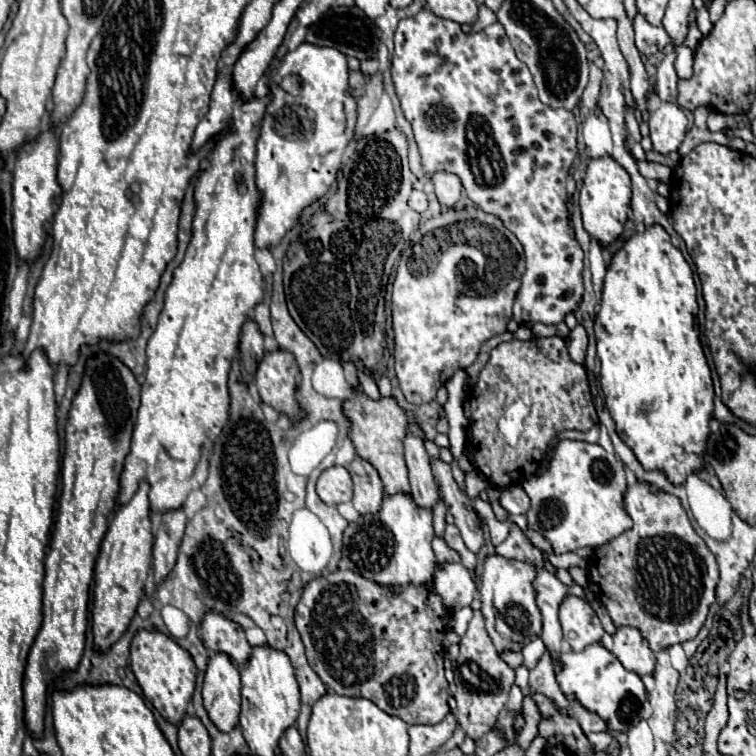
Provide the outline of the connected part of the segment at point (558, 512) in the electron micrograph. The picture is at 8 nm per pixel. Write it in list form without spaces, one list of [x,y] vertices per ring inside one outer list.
[[[562,439],[548,469],[540,477],[524,481],[524,491],[532,501],[526,517],[530,527],[542,533],[556,553],[576,551],[586,545],[600,547],[632,527],[632,519],[622,507],[624,489],[624,467],[614,453],[604,451],[596,443]]]

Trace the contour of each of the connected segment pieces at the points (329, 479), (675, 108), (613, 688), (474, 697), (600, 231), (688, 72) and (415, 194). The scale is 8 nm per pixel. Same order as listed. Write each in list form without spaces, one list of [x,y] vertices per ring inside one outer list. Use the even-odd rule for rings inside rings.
[[[330,467],[322,471],[316,483],[316,493],[326,505],[338,505],[352,499],[352,479],[344,467]]]
[[[660,103],[660,107],[650,113],[648,127],[650,127],[650,139],[654,145],[654,151],[672,153],[680,147],[684,139],[688,119],[680,109],[680,105]]]
[[[592,643],[584,651],[568,651],[560,655],[562,669],[556,673],[556,681],[564,695],[576,695],[576,701],[602,717],[610,731],[628,731],[636,721],[648,719],[652,709],[646,701],[646,687],[642,677],[628,671],[602,643]]]
[[[474,611],[468,631],[460,639],[460,655],[456,659],[454,683],[456,683],[454,699],[458,703],[458,723],[466,731],[466,735],[476,741],[492,729],[498,713],[508,701],[508,691],[514,683],[514,671],[500,659],[498,651],[494,649],[480,611]]]
[[[610,155],[590,159],[584,175],[584,185],[580,189],[580,209],[582,209],[584,229],[602,245],[612,243],[622,233],[624,221],[628,217],[630,195],[632,189],[630,189],[628,173],[624,173],[624,169],[620,169],[620,165],[616,165],[616,161],[612,161]]]
[[[680,47],[676,49],[676,73],[680,79],[690,79],[692,77],[692,51],[688,47]]]
[[[414,189],[414,191],[412,191],[412,195],[410,195],[410,199],[408,199],[408,205],[410,205],[414,211],[422,213],[422,211],[428,207],[426,193],[424,193],[424,191],[418,191],[418,189]]]

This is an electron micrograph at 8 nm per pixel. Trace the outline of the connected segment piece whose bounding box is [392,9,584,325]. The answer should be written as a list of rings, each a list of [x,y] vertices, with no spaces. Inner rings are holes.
[[[422,9],[420,13],[412,15],[412,17],[406,17],[400,21],[396,33],[394,33],[394,55],[392,55],[392,79],[394,79],[394,87],[396,87],[396,93],[398,93],[398,99],[402,103],[402,111],[404,111],[404,117],[410,121],[412,129],[414,129],[414,139],[418,143],[418,149],[420,149],[420,155],[422,155],[422,165],[424,165],[424,171],[428,175],[432,175],[434,171],[442,169],[442,171],[450,171],[450,173],[456,173],[468,193],[468,197],[486,213],[498,217],[506,229],[510,229],[516,239],[522,243],[524,247],[524,253],[526,253],[526,271],[522,275],[522,285],[518,289],[518,295],[516,295],[516,301],[514,301],[514,321],[518,325],[528,325],[528,323],[546,323],[546,325],[556,325],[560,321],[564,321],[566,313],[574,311],[578,307],[578,303],[582,301],[582,293],[584,293],[584,283],[582,283],[582,249],[578,245],[578,241],[574,241],[574,233],[568,225],[568,209],[566,209],[566,189],[564,189],[564,183],[570,175],[570,169],[572,169],[572,163],[578,155],[578,149],[576,149],[576,117],[574,113],[566,111],[566,109],[548,109],[540,99],[538,99],[538,93],[536,93],[536,87],[534,87],[534,81],[532,81],[532,75],[530,75],[530,69],[516,57],[512,45],[510,45],[510,39],[504,31],[504,25],[500,21],[488,25],[486,29],[478,31],[478,33],[464,33],[462,27],[454,21],[444,21],[440,17],[436,17],[434,13],[428,13],[428,9]],[[434,107],[440,107],[442,111],[448,111],[446,115],[448,123],[444,127],[437,128],[433,125],[432,117],[428,115],[430,109]]]

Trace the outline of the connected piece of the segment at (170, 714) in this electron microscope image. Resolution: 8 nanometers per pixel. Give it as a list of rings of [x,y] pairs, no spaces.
[[[138,629],[130,643],[130,663],[140,683],[144,697],[160,711],[164,719],[178,725],[186,715],[186,705],[194,693],[196,667],[186,649],[182,649],[170,635],[156,629]]]

